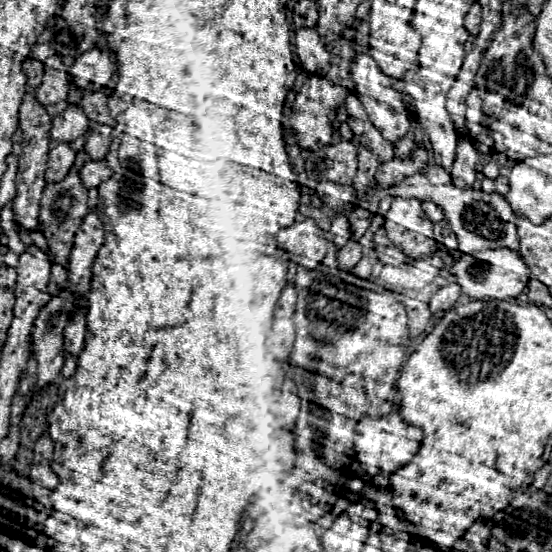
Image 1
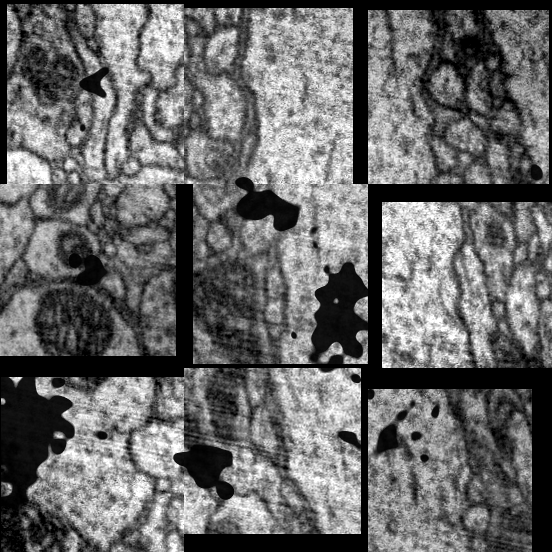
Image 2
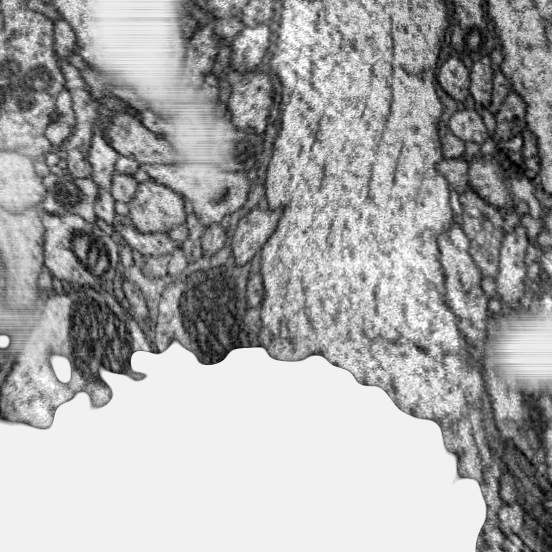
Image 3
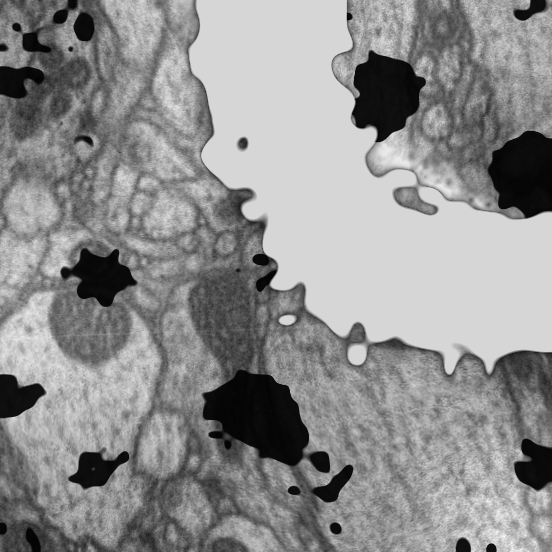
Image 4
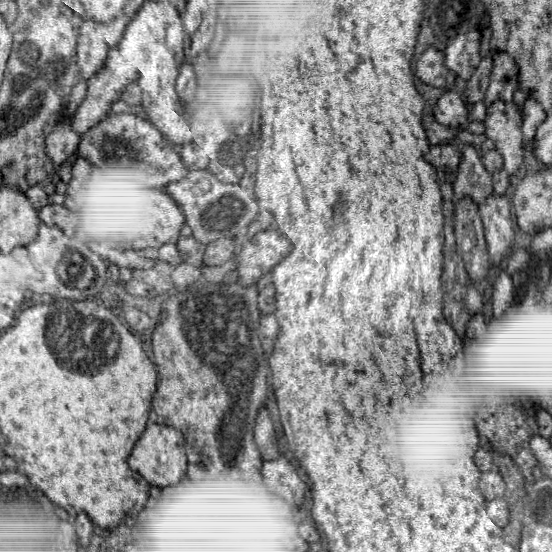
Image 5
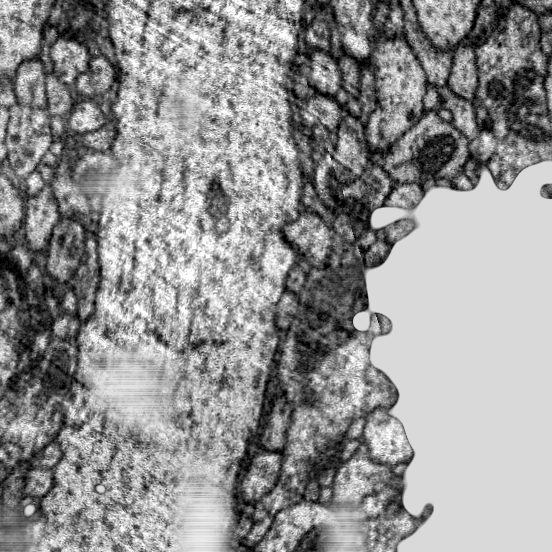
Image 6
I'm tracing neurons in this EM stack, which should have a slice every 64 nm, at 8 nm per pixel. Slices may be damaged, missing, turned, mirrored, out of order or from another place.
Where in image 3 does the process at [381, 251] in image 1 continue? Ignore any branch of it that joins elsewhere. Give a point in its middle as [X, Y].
[148, 244]

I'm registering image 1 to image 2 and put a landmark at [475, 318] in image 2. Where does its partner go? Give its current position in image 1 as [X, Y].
[83, 287]

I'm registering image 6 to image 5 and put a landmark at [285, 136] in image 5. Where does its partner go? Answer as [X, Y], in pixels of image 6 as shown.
[265, 127]

